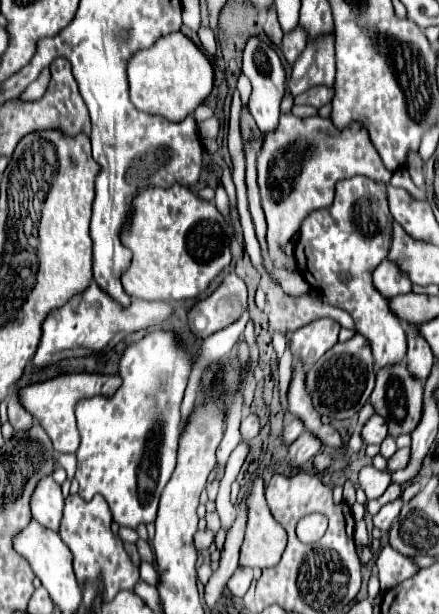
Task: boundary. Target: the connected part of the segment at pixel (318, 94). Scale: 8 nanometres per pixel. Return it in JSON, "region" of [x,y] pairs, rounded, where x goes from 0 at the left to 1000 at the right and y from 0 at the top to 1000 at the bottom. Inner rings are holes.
{"region":[[[720,138],[720,142],[706,142],[702,148],[692,148],[688,155],[670,158],[670,171],[711,171],[711,174],[724,178],[724,174],[752,168],[756,158],[761,158],[761,145]]]}

